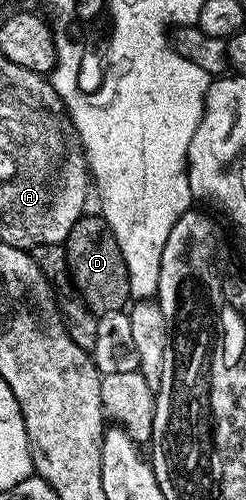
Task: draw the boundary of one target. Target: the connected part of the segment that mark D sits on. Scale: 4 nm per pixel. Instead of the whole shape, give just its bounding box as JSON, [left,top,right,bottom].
[65,214,132,314]

